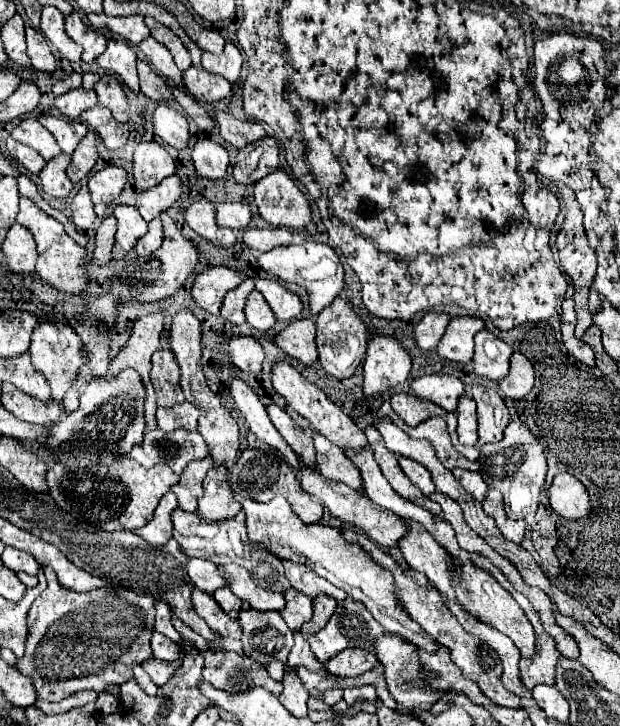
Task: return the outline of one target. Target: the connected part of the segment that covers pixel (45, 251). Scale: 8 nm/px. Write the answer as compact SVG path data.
M23 196L19 200L17 222L23 224L25 228L29 228L31 234L35 236L37 252L39 252L39 260L37 260L35 272L39 274L39 278L43 282L47 282L49 286L53 286L55 290L67 294L67 296L81 296L89 288L89 276L87 276L87 270L85 270L85 260L87 260L85 248L81 248L79 244L75 244L67 236L65 228L55 218L51 218L49 214L45 214L31 198Z

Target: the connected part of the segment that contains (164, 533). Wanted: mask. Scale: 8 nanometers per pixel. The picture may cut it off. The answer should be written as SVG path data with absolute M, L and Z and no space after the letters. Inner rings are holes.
M167 492L157 510L155 510L155 516L153 520L145 526L145 528L139 528L135 530L143 540L147 540L151 546L163 546L171 536L173 536L173 524L171 524L171 514L173 510L177 508L177 500L175 500L175 494L173 492Z

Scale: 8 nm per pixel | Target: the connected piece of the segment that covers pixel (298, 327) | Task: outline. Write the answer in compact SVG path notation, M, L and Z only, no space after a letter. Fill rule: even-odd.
M295 320L275 336L275 344L281 350L285 350L291 358L309 366L317 362L315 332L317 328L313 320Z

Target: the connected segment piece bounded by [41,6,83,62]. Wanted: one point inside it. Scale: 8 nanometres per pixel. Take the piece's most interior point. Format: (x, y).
(51, 19)

